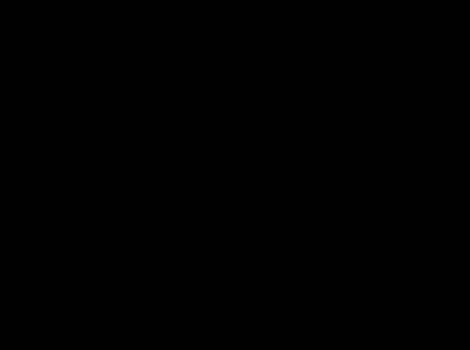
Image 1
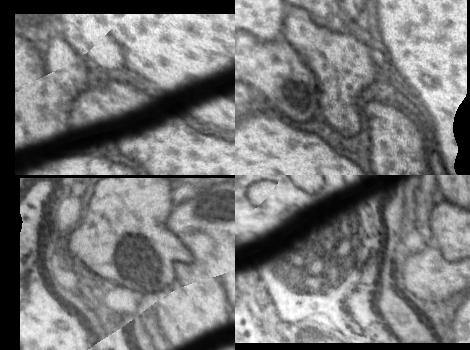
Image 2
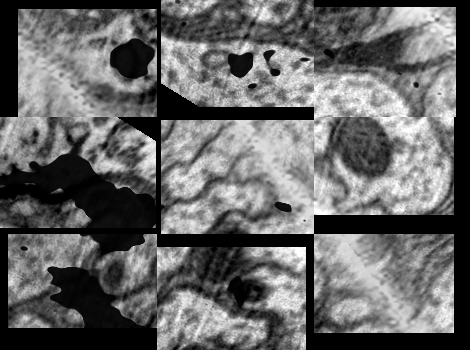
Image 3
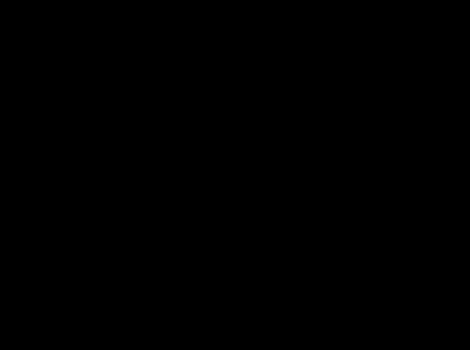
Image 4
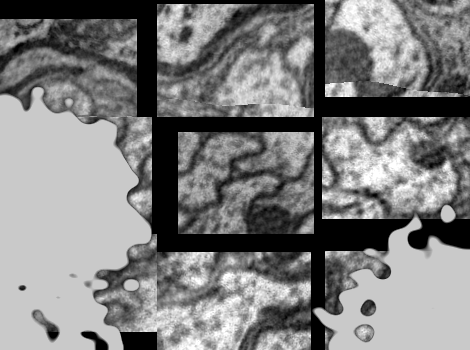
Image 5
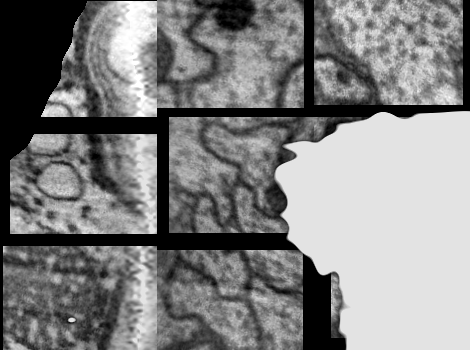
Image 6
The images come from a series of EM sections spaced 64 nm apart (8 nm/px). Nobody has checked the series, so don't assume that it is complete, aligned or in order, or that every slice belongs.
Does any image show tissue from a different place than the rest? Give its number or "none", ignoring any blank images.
none

